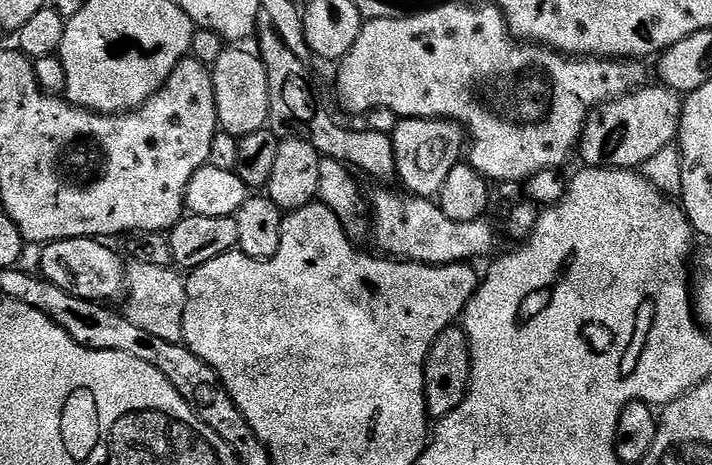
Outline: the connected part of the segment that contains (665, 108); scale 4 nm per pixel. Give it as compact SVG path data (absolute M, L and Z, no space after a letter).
M641 86L635 92L628 92L624 96L619 96L617 100L611 100L605 104L599 104L588 116L584 123L584 129L580 135L580 146L578 156L589 168L626 168L629 170L640 170L658 150L666 150L679 137L680 119L684 113L684 100L681 93L672 88L655 86L648 88Z

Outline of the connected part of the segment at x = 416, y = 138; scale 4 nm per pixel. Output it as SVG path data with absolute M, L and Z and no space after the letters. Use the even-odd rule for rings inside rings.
M404 118L393 130L391 138L396 155L396 176L405 184L403 187L413 196L439 197L446 178L450 178L450 170L461 163L465 129L451 120Z

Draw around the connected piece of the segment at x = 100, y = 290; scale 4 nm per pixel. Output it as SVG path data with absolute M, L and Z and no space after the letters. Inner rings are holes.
M85 238L82 240L57 240L55 244L47 245L43 249L44 257L40 260L39 271L43 279L49 280L54 286L66 290L83 300L95 300L97 302L112 302L116 295L123 293L126 288L126 264L119 260L110 249L107 243L96 238Z

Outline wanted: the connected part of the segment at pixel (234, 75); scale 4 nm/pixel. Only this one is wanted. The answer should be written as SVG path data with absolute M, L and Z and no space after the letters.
M232 46L229 50L221 51L216 58L216 63L211 65L212 85L214 86L214 98L216 99L216 118L219 127L229 132L234 137L249 136L268 123L268 107L270 106L270 90L268 89L268 71L264 69L264 61L255 51L243 52L243 47Z

